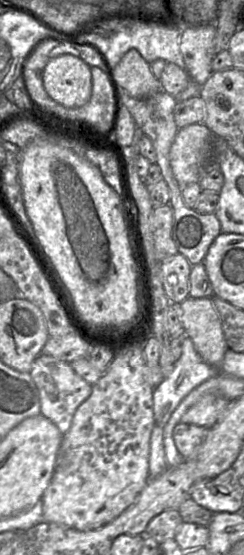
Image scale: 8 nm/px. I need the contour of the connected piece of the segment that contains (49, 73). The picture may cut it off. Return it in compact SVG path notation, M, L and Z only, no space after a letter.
M65 52L54 53L42 72L48 96L65 108L79 108L91 98L91 67L81 58Z

